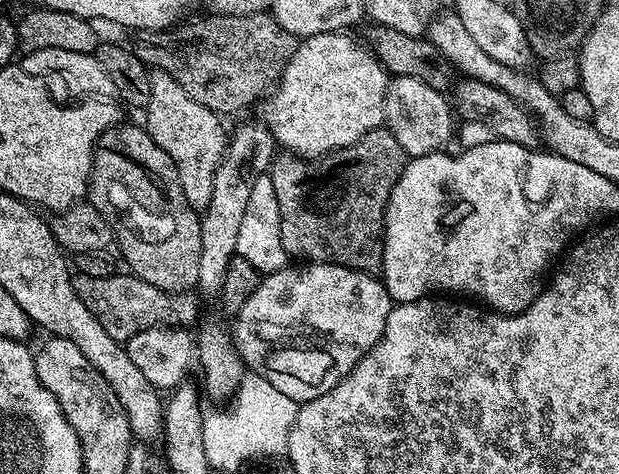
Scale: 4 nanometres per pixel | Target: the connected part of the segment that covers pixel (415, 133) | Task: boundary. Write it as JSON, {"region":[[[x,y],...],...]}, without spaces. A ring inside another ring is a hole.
{"region":[[[397,75],[389,78],[384,98],[384,123],[398,145],[402,146],[405,156],[416,158],[447,148],[448,138],[454,135],[452,119],[454,111],[445,92],[430,89],[430,85],[426,85],[426,81],[418,81],[418,77]]]}

